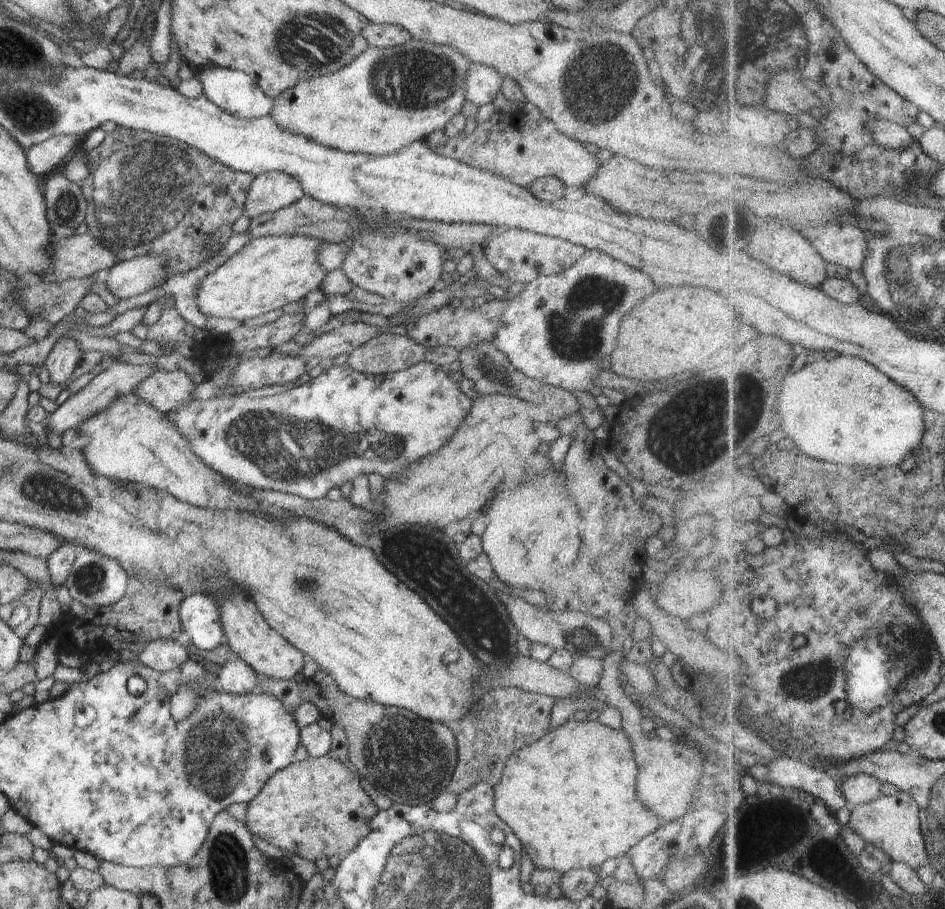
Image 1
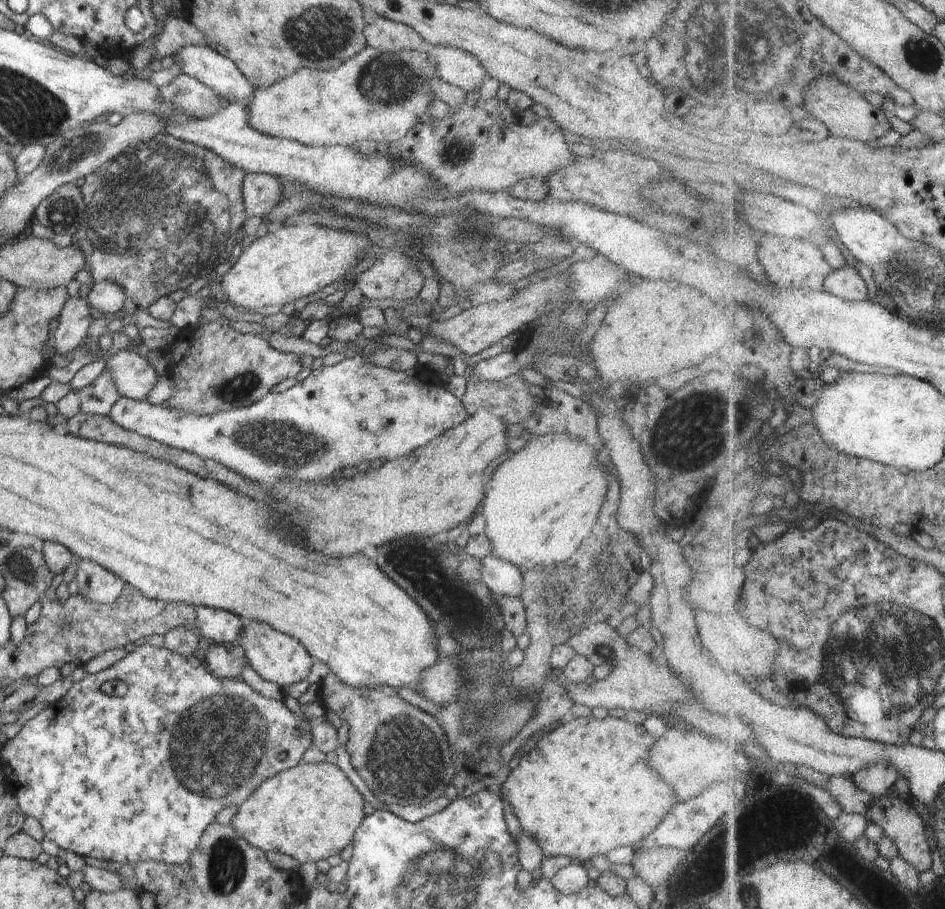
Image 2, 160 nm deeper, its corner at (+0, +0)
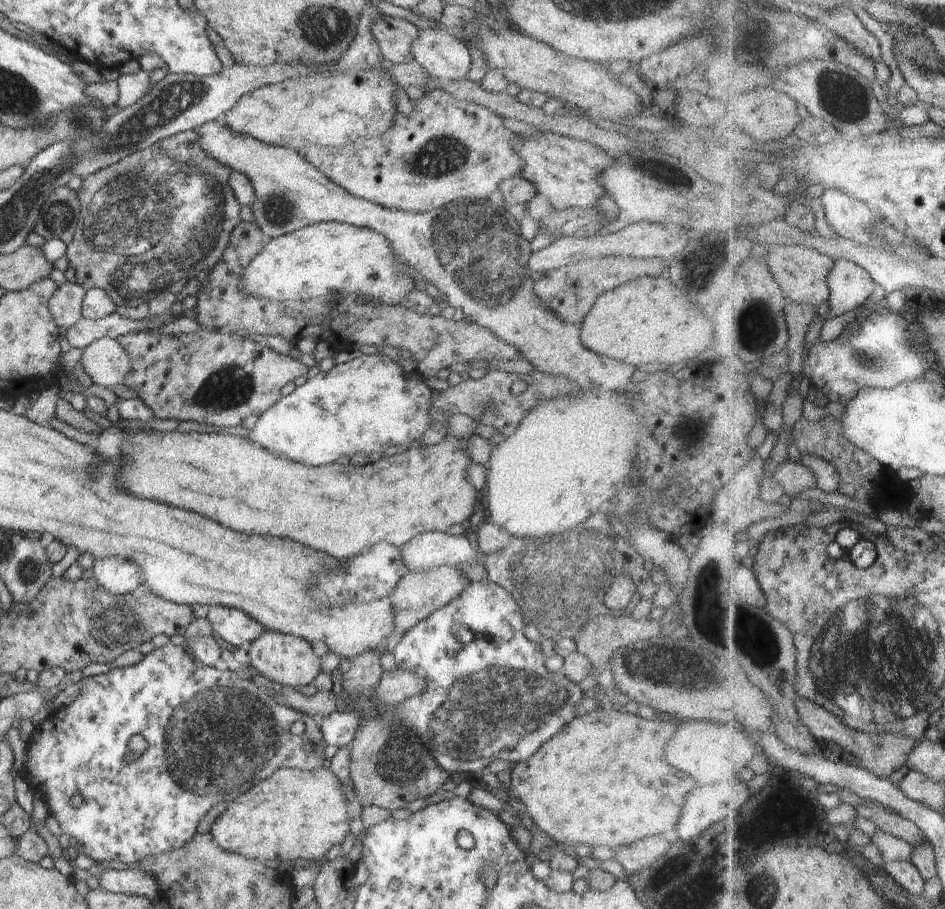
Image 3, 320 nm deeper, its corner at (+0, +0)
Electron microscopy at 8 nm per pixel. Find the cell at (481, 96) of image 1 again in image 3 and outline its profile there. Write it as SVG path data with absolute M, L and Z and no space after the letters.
M442 25L419 29L411 53L430 77L442 81L466 79L472 62L467 46Z

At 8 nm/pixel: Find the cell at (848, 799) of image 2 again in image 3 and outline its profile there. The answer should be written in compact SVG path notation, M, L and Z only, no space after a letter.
M858 806L859 814L871 819L877 826L878 831L893 834L895 837L907 840L915 847L927 842L927 834L910 819L902 814L892 814L888 810L879 807Z

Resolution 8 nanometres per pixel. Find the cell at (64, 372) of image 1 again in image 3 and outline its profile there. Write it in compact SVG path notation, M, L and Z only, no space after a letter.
M65 281L50 297L49 309L58 328L68 328L82 318L85 291L78 283Z

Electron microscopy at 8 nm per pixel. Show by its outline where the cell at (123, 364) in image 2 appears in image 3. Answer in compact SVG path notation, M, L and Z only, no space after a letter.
M102 337L84 347L80 361L84 372L94 383L109 389L123 386L124 377L131 367L128 353L118 341L108 337Z

